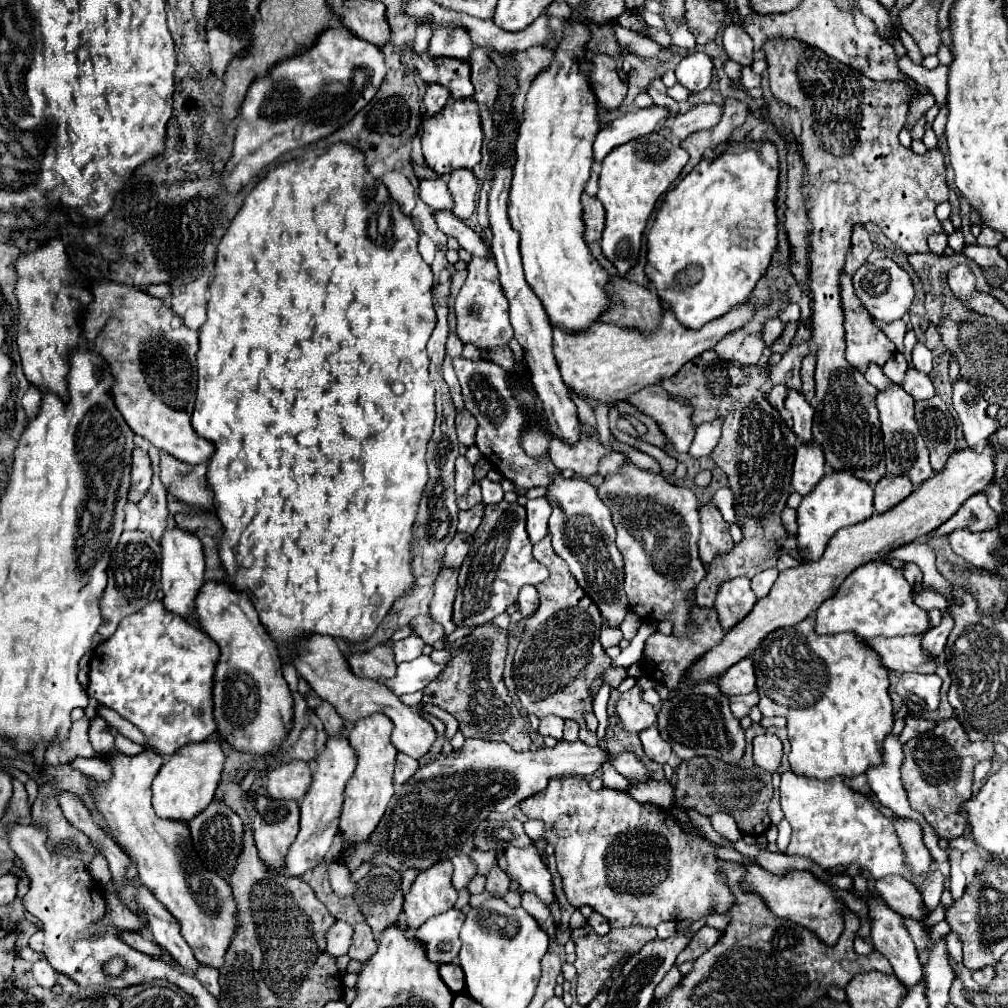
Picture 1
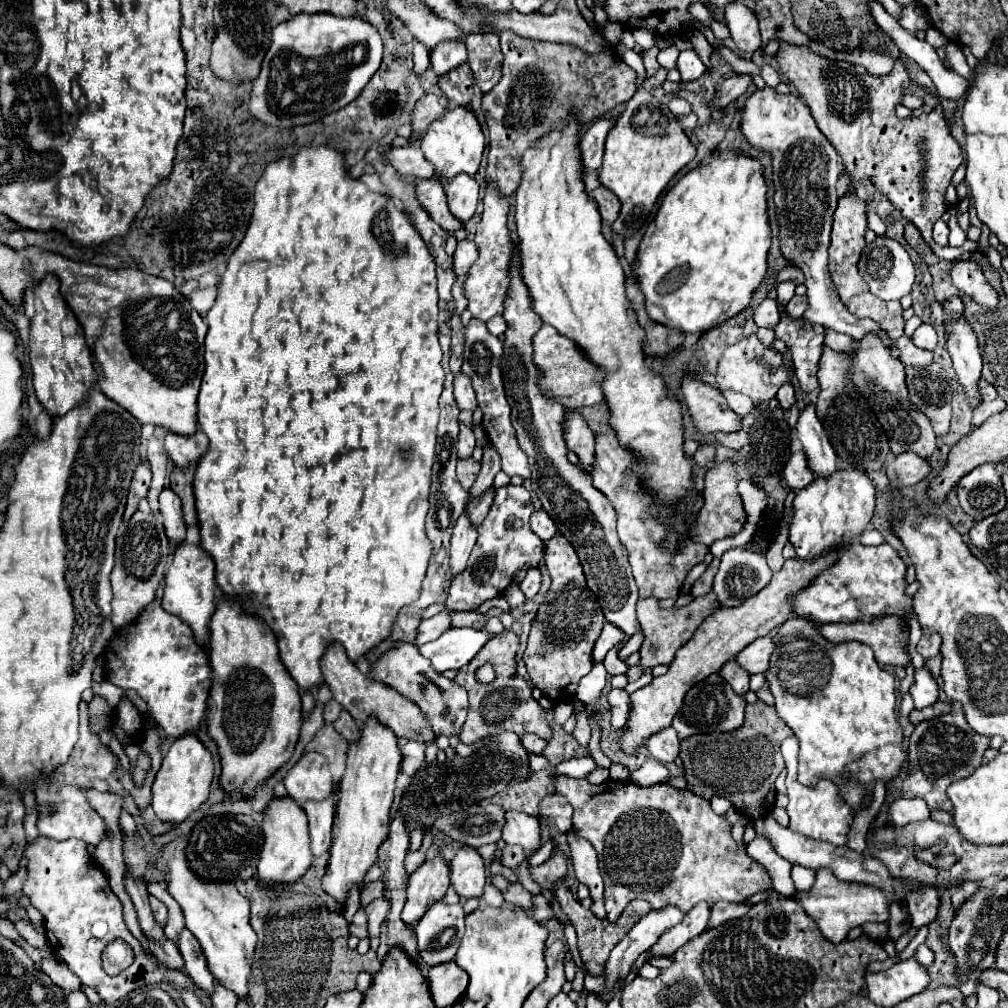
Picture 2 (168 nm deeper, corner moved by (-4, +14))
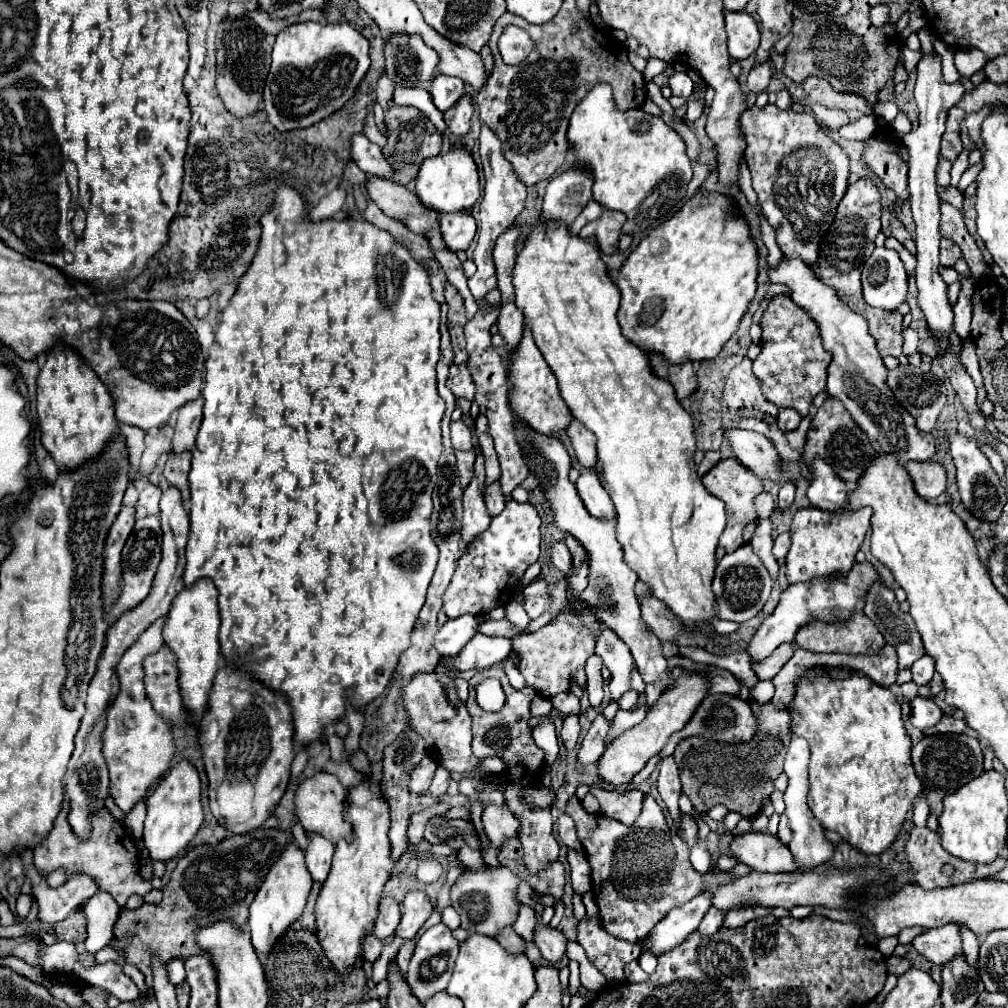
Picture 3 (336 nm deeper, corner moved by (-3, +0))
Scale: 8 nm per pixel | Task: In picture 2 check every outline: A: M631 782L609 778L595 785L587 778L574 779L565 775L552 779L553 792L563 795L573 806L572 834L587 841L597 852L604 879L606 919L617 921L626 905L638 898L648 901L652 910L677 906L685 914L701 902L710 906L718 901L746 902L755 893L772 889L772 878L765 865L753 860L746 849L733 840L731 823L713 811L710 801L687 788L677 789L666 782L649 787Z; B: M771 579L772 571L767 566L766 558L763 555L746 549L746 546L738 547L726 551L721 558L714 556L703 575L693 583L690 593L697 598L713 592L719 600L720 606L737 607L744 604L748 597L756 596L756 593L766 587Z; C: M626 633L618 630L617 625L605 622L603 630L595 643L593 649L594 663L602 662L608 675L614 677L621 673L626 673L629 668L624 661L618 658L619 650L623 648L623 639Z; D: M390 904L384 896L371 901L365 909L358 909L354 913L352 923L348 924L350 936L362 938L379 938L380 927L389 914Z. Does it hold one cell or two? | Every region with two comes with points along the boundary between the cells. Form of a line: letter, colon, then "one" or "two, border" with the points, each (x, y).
A: one
B: two, border (720, 558), (712, 578), (712, 591)
C: two, border (622, 642), (616, 643), (604, 655), (603, 661)
D: two, border (364, 909), (367, 923), (368, 937)

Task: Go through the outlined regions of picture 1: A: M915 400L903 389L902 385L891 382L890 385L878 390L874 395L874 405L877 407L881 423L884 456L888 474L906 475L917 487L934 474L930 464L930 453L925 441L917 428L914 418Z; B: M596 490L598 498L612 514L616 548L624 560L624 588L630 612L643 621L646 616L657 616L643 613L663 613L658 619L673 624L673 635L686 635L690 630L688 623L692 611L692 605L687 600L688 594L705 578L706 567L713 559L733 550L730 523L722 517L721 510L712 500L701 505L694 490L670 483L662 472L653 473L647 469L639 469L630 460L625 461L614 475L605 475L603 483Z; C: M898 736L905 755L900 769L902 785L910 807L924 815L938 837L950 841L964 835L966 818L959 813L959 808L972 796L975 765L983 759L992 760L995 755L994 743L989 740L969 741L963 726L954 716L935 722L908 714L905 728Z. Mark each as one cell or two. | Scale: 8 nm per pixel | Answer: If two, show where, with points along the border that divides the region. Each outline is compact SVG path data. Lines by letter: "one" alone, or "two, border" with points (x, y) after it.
A: one
B: two, border (701, 505), (698, 508), (701, 530), (697, 542), (697, 554), (698, 559), (705, 567)
C: two, border (936, 722), (930, 730), (915, 735), (903, 744)

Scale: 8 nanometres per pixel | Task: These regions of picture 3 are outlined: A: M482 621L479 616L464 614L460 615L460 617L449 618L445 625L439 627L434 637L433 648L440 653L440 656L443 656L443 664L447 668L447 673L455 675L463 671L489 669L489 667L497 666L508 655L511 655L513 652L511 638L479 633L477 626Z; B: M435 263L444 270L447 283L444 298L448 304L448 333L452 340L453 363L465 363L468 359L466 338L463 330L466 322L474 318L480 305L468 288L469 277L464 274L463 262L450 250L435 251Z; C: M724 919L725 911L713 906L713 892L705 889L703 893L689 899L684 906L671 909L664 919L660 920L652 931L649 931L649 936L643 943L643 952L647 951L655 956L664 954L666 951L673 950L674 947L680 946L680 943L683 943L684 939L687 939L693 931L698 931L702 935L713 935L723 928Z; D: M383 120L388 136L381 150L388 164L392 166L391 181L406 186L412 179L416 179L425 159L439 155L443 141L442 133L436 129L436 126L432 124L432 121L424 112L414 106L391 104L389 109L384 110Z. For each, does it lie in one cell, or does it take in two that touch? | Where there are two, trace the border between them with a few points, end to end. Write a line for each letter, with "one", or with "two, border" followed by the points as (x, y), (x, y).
A: two, border (478, 631), (455, 655), (444, 659)
B: two, border (448, 282), (453, 284), (459, 293), (464, 303), (465, 315), (468, 320)
C: two, border (713, 906), (701, 919), (697, 930)
D: one

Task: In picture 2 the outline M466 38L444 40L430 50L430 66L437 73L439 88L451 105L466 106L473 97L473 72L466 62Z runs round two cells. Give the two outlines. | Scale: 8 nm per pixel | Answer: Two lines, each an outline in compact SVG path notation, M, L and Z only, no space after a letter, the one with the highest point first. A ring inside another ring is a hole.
M459 38L440 41L436 48L430 50L430 66L436 75L444 76L444 73L452 72L452 69L466 63L468 52L465 40L466 38Z
M467 62L438 78L439 88L449 98L451 105L469 105L473 97L475 81Z

